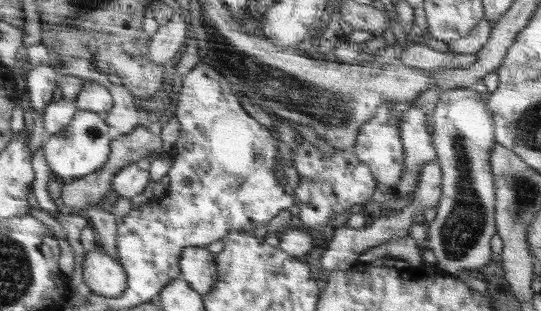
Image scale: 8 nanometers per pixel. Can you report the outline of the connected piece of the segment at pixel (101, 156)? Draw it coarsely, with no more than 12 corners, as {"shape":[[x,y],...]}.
{"shape":[[88,110],[44,146],[56,178],[109,160],[108,125]]}

